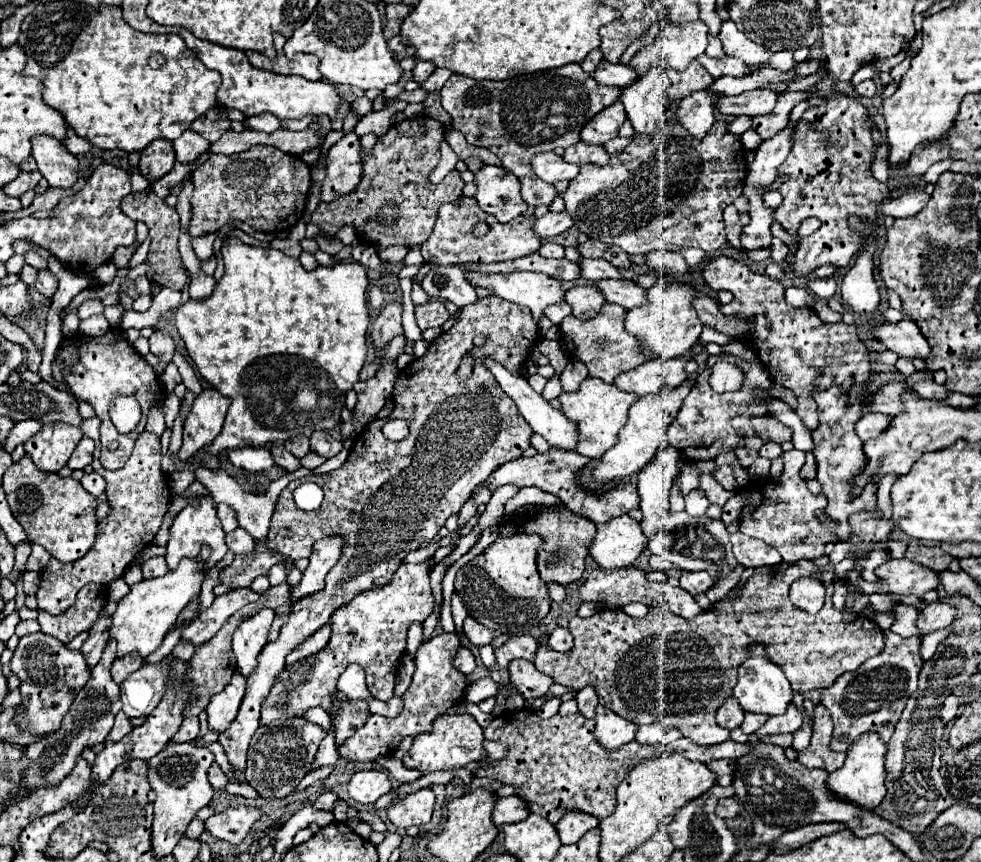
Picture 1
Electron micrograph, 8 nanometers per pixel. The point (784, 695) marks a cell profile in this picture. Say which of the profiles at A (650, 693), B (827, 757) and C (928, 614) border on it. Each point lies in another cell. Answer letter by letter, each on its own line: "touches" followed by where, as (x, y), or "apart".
A: touches (768, 659)
B: apart
C: apart

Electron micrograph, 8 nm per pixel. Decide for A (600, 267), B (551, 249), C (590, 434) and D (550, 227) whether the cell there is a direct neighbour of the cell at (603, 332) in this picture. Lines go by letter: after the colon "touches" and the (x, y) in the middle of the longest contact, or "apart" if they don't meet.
A: apart
B: apart
C: touches (601, 379)
D: apart

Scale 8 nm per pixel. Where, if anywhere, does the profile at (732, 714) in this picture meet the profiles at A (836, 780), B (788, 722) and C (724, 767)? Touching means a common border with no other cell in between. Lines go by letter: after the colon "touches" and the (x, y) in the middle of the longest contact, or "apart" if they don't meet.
A: apart
B: apart
C: apart

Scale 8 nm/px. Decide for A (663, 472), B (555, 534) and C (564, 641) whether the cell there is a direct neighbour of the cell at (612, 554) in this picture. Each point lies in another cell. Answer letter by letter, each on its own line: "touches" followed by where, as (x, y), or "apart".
A: touches (642, 532)
B: touches (591, 539)
C: apart

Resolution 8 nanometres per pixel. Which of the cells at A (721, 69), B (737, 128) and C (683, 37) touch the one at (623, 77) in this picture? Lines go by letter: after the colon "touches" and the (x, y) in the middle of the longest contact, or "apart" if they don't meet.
A: apart
B: apart
C: touches (632, 69)

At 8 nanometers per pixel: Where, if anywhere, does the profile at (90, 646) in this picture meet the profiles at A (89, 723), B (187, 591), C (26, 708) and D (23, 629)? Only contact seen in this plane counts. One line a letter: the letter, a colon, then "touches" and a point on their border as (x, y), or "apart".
A: touches (101, 655)
B: touches (108, 628)
C: touches (84, 659)
D: apart

